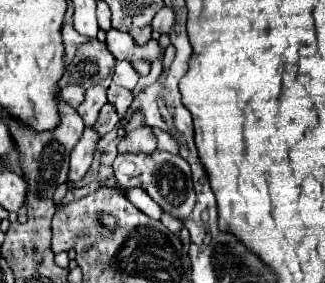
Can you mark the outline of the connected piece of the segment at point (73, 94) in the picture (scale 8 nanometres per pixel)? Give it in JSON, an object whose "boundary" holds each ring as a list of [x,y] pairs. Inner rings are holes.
{"boundary":[[[69,85],[69,87],[63,87],[63,89],[61,89],[61,99],[63,99],[65,103],[69,103],[71,107],[75,107],[75,109],[83,103],[83,97],[85,97],[85,89],[83,89],[83,87],[73,87],[73,85]]]}

